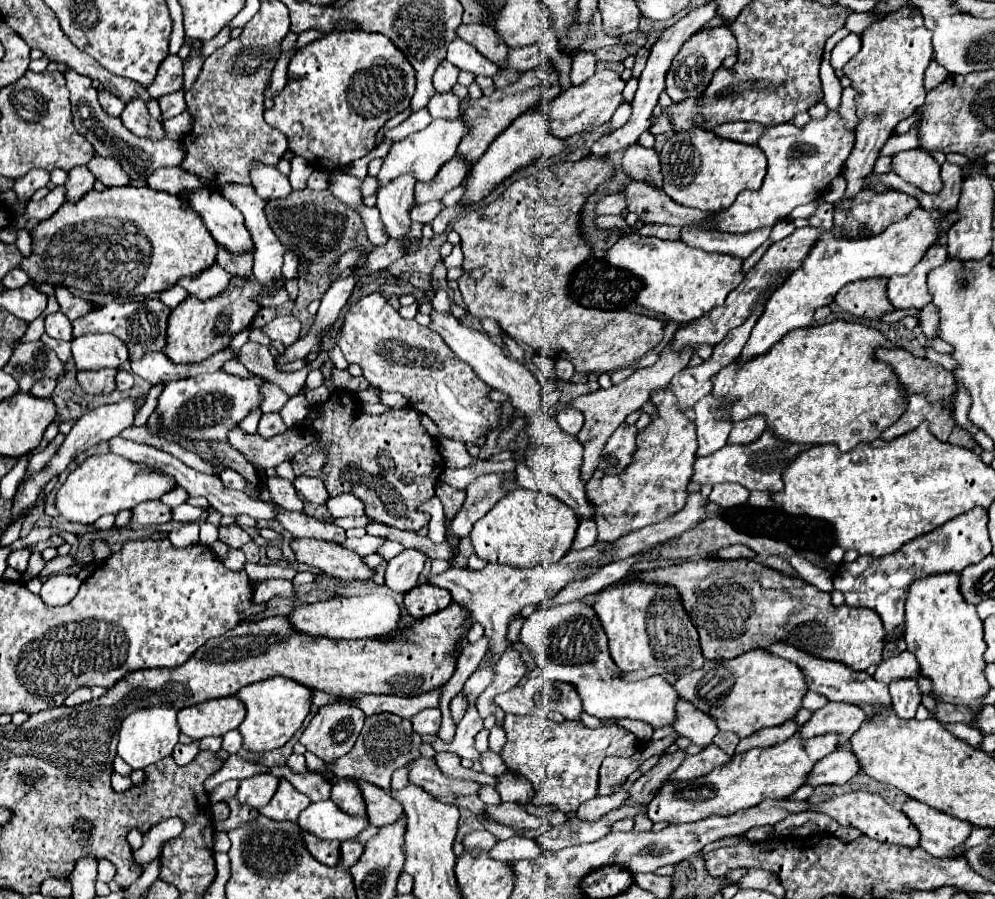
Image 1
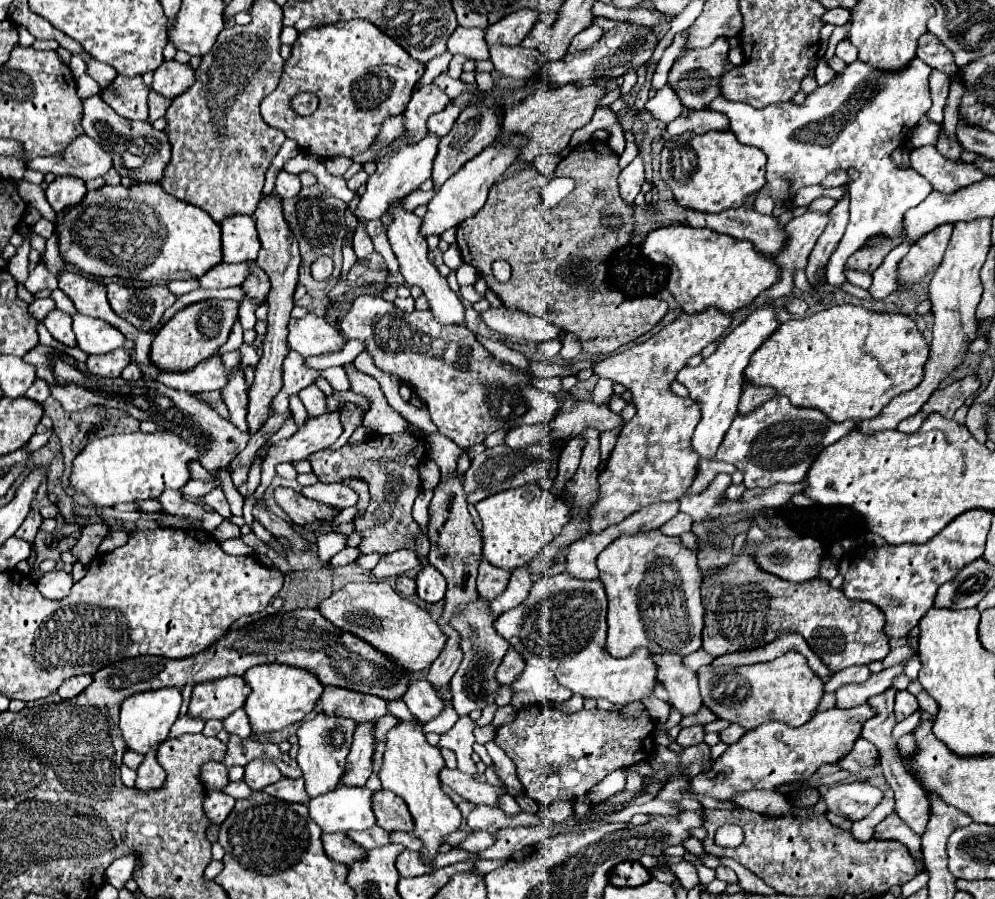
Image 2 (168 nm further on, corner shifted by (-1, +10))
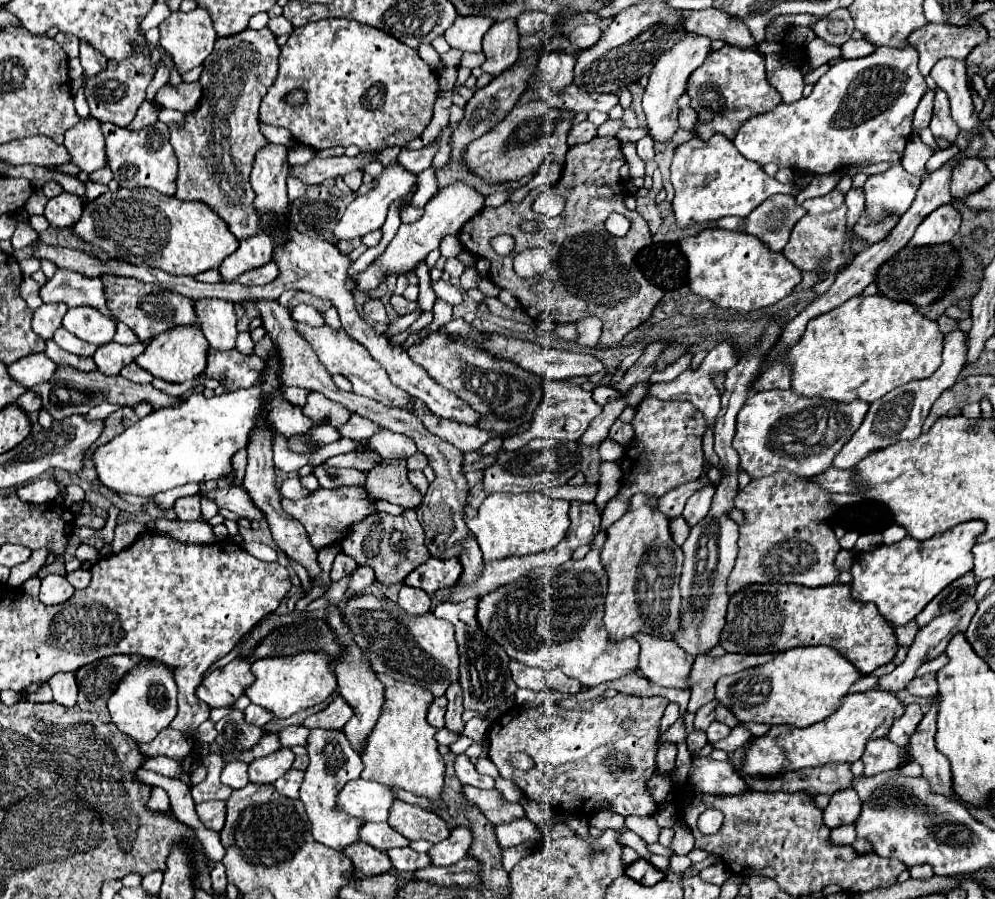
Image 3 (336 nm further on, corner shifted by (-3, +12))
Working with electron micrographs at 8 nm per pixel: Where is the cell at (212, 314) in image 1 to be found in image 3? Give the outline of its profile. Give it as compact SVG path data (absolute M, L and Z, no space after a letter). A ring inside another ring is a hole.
M199 325L175 327L171 331L157 335L153 341L149 341L145 353L141 353L135 359L135 363L141 369L149 371L157 379L163 379L163 381L169 381L169 383L183 383L183 381L191 381L191 379L199 377L205 371L207 349L209 349L209 343L203 337Z

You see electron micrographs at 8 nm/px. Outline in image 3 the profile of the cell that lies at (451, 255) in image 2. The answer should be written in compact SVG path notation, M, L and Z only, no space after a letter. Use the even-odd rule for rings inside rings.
M447 259L447 265L445 265L445 271L451 275L451 277L461 277L465 273L467 265L459 259Z

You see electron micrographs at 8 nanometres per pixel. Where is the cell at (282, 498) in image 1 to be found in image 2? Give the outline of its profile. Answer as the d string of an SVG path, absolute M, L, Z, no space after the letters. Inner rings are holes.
M277 487L275 489L275 501L281 505L281 509L291 517L291 521L297 527L303 527L303 525L317 521L317 519L329 521L339 513L333 507L311 501L311 499L303 497L299 491L293 491L289 487Z

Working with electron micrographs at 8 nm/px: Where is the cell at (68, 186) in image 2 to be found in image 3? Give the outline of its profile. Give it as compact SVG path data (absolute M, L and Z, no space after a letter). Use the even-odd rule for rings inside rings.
M61 193L59 197L49 199L43 215L49 221L49 227L69 229L73 227L73 223L77 223L77 219L81 217L81 211L83 211L83 203L77 195Z

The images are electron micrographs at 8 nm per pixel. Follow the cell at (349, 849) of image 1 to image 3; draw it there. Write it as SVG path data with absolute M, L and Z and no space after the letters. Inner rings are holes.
M365 823L361 827L361 841L369 843L375 849L387 851L391 847L407 847L409 841L399 835L389 823Z

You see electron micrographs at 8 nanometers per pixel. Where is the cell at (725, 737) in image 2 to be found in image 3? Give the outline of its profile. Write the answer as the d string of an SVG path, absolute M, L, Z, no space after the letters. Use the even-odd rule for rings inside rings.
M713 721L711 725L709 725L709 729L707 729L707 737L709 737L709 743L717 743L717 741L721 741L723 737L727 737L729 735L729 727L725 725L725 723L719 723L719 721Z

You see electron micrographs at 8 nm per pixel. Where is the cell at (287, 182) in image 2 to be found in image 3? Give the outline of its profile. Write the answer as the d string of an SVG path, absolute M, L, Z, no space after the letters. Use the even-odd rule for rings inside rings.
M287 177L287 195L289 195L289 201L295 201L297 197L305 195L305 191L307 191L307 185L301 183L301 179Z

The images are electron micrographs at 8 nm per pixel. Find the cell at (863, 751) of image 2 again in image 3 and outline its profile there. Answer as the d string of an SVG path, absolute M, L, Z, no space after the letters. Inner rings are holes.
M875 739L867 743L867 749L863 753L865 763L865 775L877 775L887 769L895 769L901 763L901 749L899 745L891 743L889 739Z

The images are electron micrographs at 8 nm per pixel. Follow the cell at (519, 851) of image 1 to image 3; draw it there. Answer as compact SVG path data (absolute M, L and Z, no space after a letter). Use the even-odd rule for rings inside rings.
M455 827L449 835L449 839L437 843L431 847L429 857L433 859L435 867L445 867L445 865L453 865L457 861L461 861L471 845L471 831L467 831L465 827Z

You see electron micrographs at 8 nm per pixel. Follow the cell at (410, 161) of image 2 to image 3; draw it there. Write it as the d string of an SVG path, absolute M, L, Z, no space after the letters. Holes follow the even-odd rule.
M397 163L385 167L383 175L375 179L375 183L377 183L375 189L369 191L367 195L359 195L359 197L357 197L353 203L349 203L349 207L345 209L343 217L339 219L337 227L333 229L333 239L335 239L335 243L339 243L339 241L351 241L351 239L355 239L355 237L363 237L363 235L367 235L367 233L371 233L371 231L381 229L381 225L385 223L389 205L391 205L395 199L405 197L405 195L411 191L415 179L417 179L417 177L415 177L413 173L409 173L407 169L403 169L403 167L397 165Z

